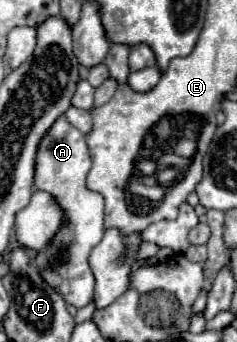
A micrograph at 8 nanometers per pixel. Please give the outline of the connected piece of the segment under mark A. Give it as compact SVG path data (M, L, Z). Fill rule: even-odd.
M59 117L55 125L45 133L39 143L37 163L35 163L35 185L37 189L49 191L63 211L67 213L69 223L51 239L47 249L39 251L37 265L43 279L63 295L63 299L75 307L83 307L93 299L95 279L89 269L87 257L91 249L103 237L103 197L85 187L85 177L91 169L91 157L85 143L85 135L75 129L65 117Z

